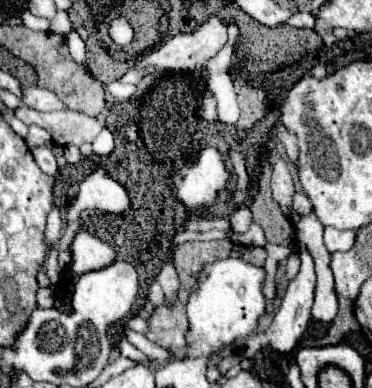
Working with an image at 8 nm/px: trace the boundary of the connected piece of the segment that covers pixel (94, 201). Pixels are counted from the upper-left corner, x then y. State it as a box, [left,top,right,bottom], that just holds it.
[66,167,130,223]

